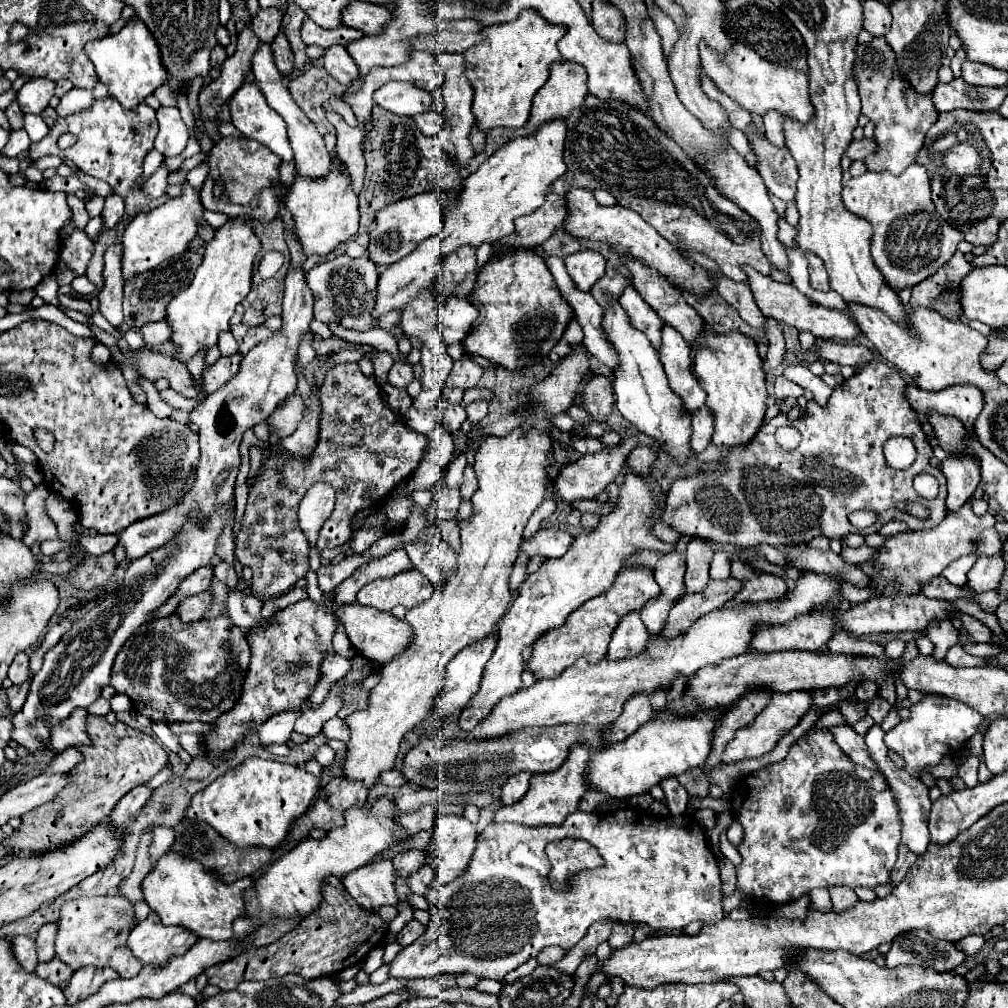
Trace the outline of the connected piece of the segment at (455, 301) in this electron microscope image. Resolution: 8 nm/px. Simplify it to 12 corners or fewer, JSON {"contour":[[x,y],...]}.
{"contour":[[450,296],[438,308],[446,344],[462,342],[478,310]]}

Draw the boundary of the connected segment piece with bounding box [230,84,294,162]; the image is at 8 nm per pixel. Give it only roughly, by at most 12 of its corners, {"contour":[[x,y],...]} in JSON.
{"contour":[[256,84],[234,92],[232,124],[242,136],[294,160],[286,122]]}

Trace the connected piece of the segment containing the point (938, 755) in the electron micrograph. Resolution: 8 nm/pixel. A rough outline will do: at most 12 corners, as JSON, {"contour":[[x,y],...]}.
{"contour":[[924,694],[885,734],[888,750],[920,778],[962,752],[982,714]]}

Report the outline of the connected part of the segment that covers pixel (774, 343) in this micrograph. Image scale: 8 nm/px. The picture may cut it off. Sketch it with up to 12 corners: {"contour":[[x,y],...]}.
{"contour":[[764,316],[768,354],[764,372],[784,360],[784,332],[778,322]]}

